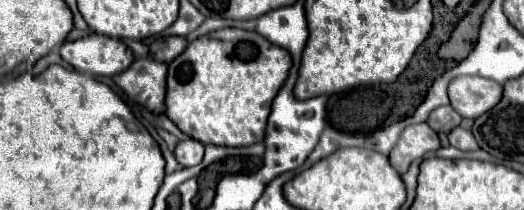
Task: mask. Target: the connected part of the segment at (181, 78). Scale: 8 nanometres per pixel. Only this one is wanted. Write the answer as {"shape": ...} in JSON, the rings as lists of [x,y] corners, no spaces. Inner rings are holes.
{"shape":[[[220,29],[220,39],[202,35],[192,41],[178,59],[168,65],[166,75],[166,117],[178,125],[178,129],[204,143],[204,145],[226,145],[226,147],[242,147],[260,143],[264,139],[266,117],[270,113],[272,99],[288,77],[288,69],[292,65],[290,53],[282,47],[272,45],[268,39],[254,31],[244,29]]]}

